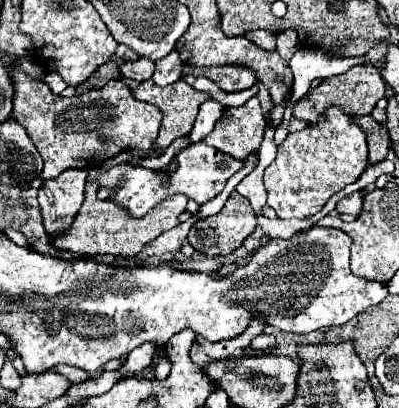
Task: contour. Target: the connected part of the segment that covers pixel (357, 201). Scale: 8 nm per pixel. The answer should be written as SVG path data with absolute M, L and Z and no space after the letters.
M361 191L351 193L351 195L343 197L343 199L339 199L339 203L335 207L337 213L341 213L341 215L353 215L353 217L357 217L361 213L361 209L363 209L363 193Z

